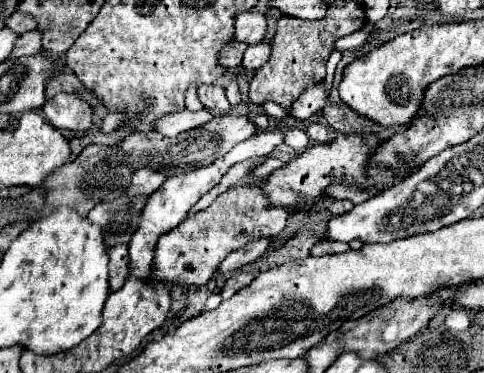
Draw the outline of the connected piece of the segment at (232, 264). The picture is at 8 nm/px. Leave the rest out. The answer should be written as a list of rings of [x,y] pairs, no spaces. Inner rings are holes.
[[[261,238],[261,240],[255,240],[255,242],[245,244],[245,248],[237,250],[237,252],[231,252],[231,254],[219,264],[219,268],[215,270],[213,278],[219,278],[219,276],[223,276],[223,274],[227,274],[227,272],[239,270],[239,268],[243,268],[243,266],[255,262],[259,256],[263,256],[263,254],[267,252],[269,244],[271,244],[271,238]]]

